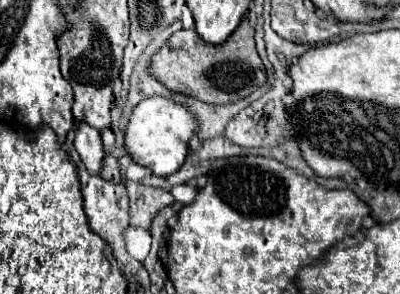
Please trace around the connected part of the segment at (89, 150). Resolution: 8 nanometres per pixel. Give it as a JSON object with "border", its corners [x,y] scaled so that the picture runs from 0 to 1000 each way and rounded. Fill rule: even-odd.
{"border":[[[205,415],[195,429],[185,497],[190,497],[190,517],[200,524],[215,578],[225,592],[250,592],[255,571],[260,571],[260,537],[265,537],[250,449],[240,435],[230,435],[230,429]]]}

